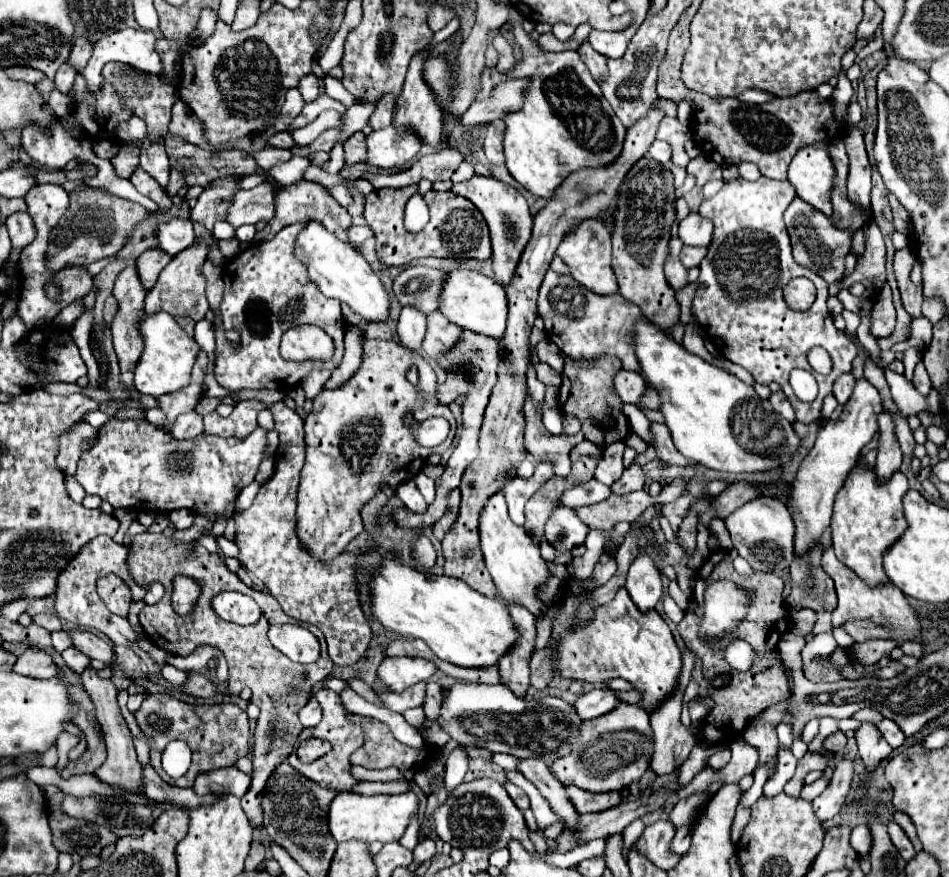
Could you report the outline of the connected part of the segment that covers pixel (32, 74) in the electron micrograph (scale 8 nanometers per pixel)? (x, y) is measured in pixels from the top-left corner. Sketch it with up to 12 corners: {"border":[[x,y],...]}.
{"border":[[12,66],[4,72],[12,80],[40,84],[44,74],[28,66]]}

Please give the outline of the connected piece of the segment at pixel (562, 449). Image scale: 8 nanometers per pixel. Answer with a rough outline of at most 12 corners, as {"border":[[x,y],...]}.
{"border":[[558,390],[538,408],[526,394],[524,446],[536,460],[570,474],[570,448],[580,438],[550,434],[542,410],[558,408]]}

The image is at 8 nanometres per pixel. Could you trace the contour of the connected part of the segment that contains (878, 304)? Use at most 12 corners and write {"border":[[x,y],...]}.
{"border":[[892,290],[876,292],[870,310],[870,334],[890,336],[896,324]]}

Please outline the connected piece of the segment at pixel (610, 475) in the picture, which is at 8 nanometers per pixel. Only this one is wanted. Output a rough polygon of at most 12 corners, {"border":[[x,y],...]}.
{"border":[[622,440],[604,448],[596,480],[612,486],[622,476]]}

